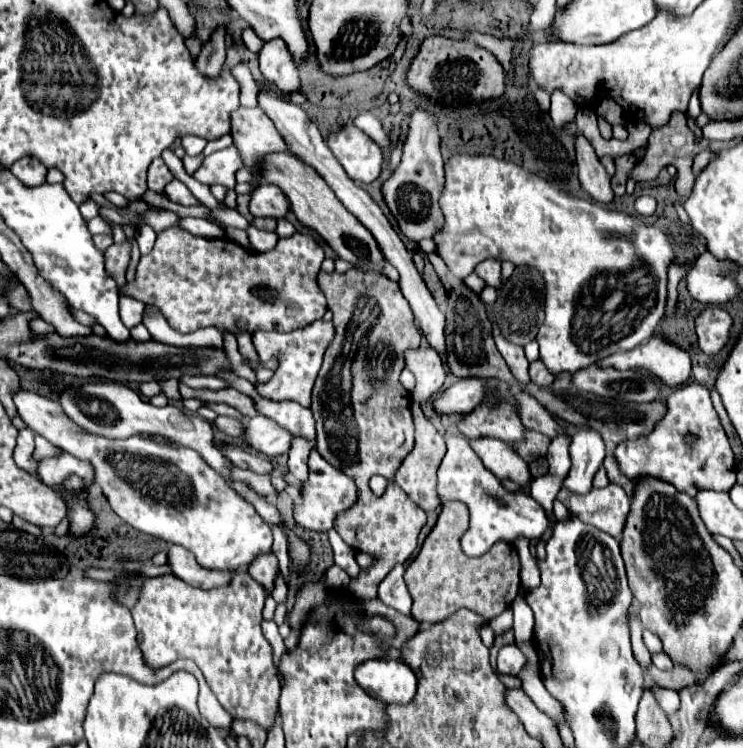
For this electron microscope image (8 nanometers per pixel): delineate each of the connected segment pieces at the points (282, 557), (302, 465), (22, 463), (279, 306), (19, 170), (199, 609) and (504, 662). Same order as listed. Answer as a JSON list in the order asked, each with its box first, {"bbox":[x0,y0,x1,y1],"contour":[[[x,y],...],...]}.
[{"bbox":[271,526,289,583],"contour":[[[278,526],[272,527],[273,544],[271,552],[277,557],[279,561],[279,568],[285,579],[285,583],[289,580],[289,556],[288,556],[288,542]]]},{"bbox":[289,437,315,483],"contour":[[[295,437],[293,443],[291,443],[291,451],[289,451],[289,473],[297,481],[301,481],[301,483],[305,483],[307,475],[309,475],[307,457],[309,457],[311,447],[315,447],[315,443],[309,443],[303,437]]]},{"bbox":[15,429,39,479],"contour":[[[23,429],[19,433],[19,439],[17,439],[17,447],[15,447],[15,463],[27,471],[29,475],[37,477],[39,479],[39,473],[37,473],[37,467],[39,467],[39,459],[33,457],[33,451],[35,449],[34,432],[31,429]]]},{"bbox":[119,227,327,335],"contour":[[[171,227],[157,235],[153,251],[139,259],[135,279],[127,281],[119,295],[157,305],[179,333],[203,327],[217,327],[233,335],[243,331],[249,335],[255,331],[291,333],[323,319],[327,311],[325,295],[317,285],[323,259],[321,243],[299,231],[279,239],[271,251],[253,253],[227,237],[205,239]]]},{"bbox":[11,159,47,187],"contour":[[[19,159],[11,167],[15,177],[19,177],[27,187],[35,187],[39,183],[45,183],[47,167],[43,163],[37,163],[37,159]]]},{"bbox":[131,571,281,731],"contour":[[[239,571],[231,585],[207,591],[183,583],[175,575],[159,575],[145,581],[131,615],[139,633],[139,647],[151,667],[171,665],[177,659],[195,661],[233,721],[247,719],[269,731],[275,721],[281,683],[271,645],[261,633],[263,603],[265,589],[247,571]]]},{"bbox":[497,645,525,675],"contour":[[[505,645],[501,647],[499,655],[497,655],[497,669],[499,673],[507,673],[507,675],[517,675],[523,665],[525,665],[525,655],[519,651],[517,645]]]}]

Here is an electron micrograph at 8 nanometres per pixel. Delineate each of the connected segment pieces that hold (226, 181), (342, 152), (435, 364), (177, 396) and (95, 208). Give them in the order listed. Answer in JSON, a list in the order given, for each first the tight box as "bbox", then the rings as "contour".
[{"bbox":[191,145,243,189],"contour":[[[235,145],[221,149],[209,157],[203,159],[201,167],[191,175],[197,181],[208,184],[220,184],[227,188],[234,189],[236,181],[236,173],[243,167],[243,159],[237,151]]]},{"bbox":[327,123,383,185],"contour":[[[349,123],[341,131],[331,133],[327,145],[355,183],[367,185],[379,177],[383,153],[361,129]]]},{"bbox":[405,347,445,405],"contour":[[[431,347],[411,349],[405,355],[405,367],[411,369],[417,379],[411,397],[419,399],[419,403],[423,405],[431,405],[445,383],[445,369],[441,357]]]},{"bbox":[161,379,182,400],"contour":[[[170,379],[161,382],[163,392],[171,400],[182,400],[181,394],[179,393],[179,380]]]},{"bbox":[80,199,101,220],"contour":[[[88,199],[83,202],[80,206],[80,212],[84,220],[90,220],[99,214],[99,209],[101,206],[92,199]]]}]

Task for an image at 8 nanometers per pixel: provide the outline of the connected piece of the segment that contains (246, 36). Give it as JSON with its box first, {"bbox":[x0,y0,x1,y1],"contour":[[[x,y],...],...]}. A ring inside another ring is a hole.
{"bbox":[243,29,263,53],"contour":[[[249,29],[249,31],[243,33],[243,43],[245,43],[245,47],[247,47],[251,53],[259,53],[261,47],[263,47],[263,41],[253,33],[253,29]]]}

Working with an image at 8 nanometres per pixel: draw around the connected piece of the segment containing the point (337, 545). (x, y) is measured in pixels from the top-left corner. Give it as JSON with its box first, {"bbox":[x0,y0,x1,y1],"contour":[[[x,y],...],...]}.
{"bbox":[328,529,361,578],"contour":[[[335,529],[329,530],[328,536],[333,550],[334,563],[344,568],[350,577],[356,578],[361,569],[356,562],[355,551],[343,541]]]}

